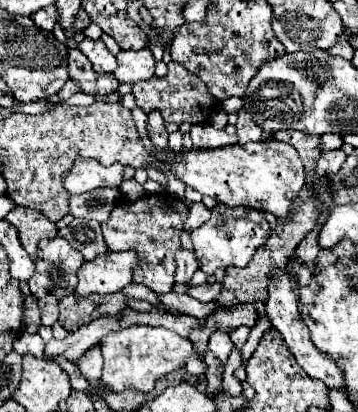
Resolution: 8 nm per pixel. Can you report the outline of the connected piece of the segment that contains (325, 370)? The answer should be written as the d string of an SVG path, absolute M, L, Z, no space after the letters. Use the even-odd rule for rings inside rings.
M273 266L269 272L269 288L267 288L267 314L271 318L271 324L275 330L281 332L281 336L285 338L291 354L295 356L295 360L301 364L301 368L317 380L323 380L329 388L337 388L341 390L341 372L337 372L337 368L333 368L333 360L329 360L329 356L321 356L321 352L317 352L317 348L313 348L311 336L309 336L309 328L303 322L303 316L299 312L299 300L297 300L297 276L291 274L289 266Z

